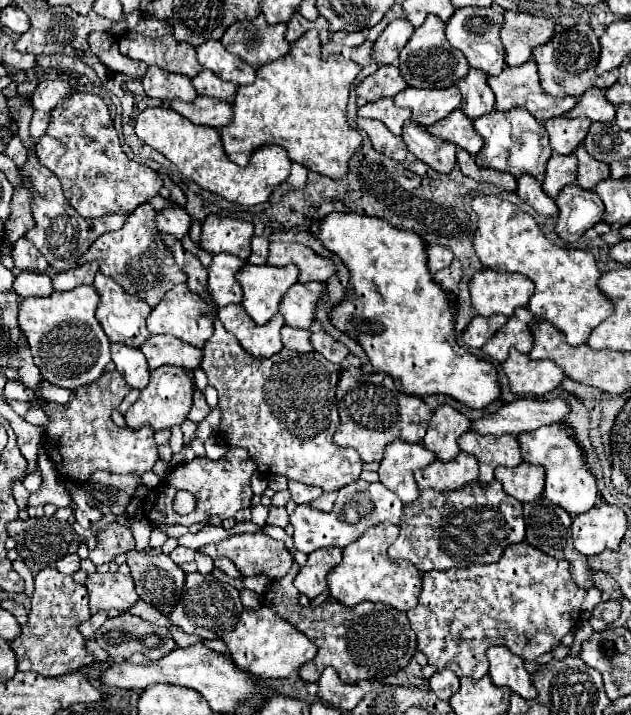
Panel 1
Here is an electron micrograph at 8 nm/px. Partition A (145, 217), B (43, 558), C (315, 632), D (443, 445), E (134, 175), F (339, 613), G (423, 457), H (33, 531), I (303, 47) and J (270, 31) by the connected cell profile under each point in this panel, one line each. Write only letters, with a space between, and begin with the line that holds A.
A
B H
C F
D
E
G
I
J

